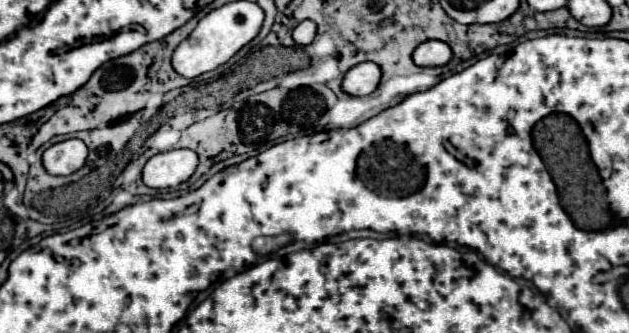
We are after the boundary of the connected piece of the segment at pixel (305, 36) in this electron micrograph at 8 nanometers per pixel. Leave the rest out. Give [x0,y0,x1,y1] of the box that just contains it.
[292,19,316,45]

